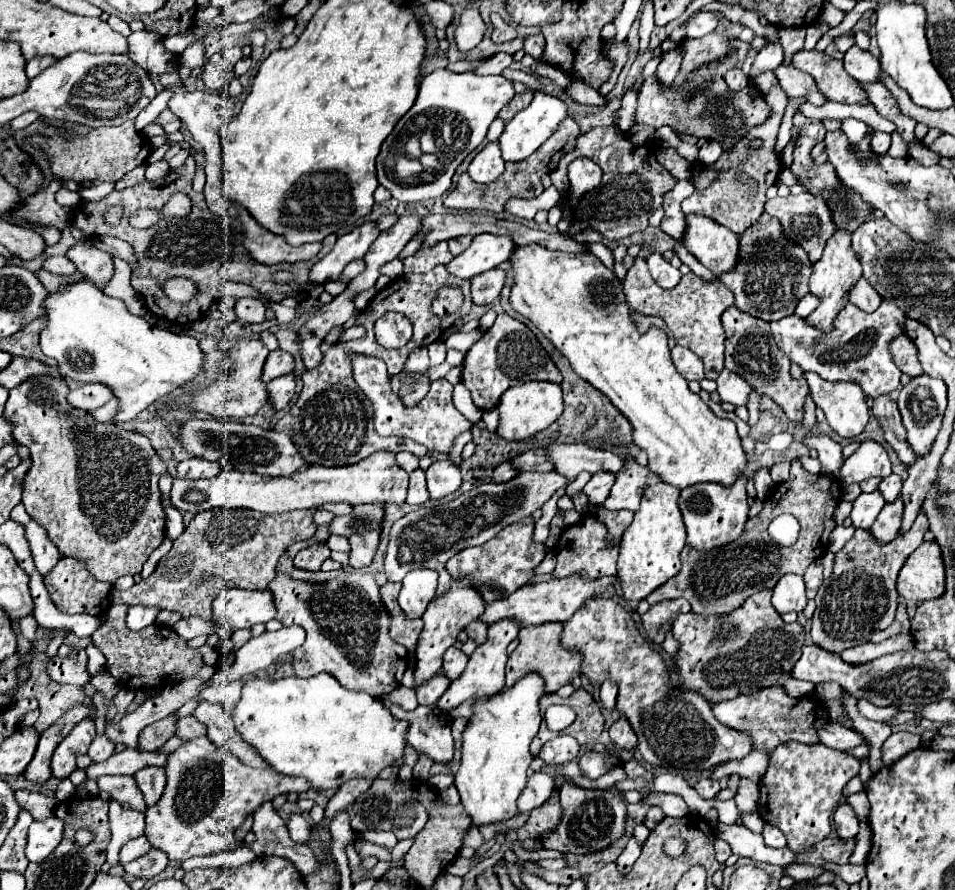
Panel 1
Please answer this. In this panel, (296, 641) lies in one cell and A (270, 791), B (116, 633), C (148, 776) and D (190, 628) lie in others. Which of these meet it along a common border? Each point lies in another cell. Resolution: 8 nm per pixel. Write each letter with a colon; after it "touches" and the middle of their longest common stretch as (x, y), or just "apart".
A: apart
B: touches (213, 675)
C: apart
D: apart

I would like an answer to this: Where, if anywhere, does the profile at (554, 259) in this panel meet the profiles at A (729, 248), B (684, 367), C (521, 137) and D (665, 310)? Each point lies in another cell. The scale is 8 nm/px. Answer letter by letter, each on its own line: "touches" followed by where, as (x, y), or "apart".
A: apart
B: touches (675, 367)
C: apart
D: touches (626, 297)

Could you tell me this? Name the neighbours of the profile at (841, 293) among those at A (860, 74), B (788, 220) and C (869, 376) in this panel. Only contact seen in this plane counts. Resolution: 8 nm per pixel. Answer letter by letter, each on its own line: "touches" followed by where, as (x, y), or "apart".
A: apart
B: touches (825, 246)
C: touches (831, 324)

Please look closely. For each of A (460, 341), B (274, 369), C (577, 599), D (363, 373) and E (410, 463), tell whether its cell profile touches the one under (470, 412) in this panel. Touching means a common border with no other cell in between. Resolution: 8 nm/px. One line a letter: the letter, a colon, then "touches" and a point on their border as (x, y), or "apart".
A: apart
B: apart
C: apart
D: touches (459, 410)
E: apart

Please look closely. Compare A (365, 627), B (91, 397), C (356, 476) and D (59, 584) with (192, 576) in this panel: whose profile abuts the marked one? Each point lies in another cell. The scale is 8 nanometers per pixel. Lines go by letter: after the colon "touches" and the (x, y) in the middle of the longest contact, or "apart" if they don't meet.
A: touches (272, 579)
B: apart
C: touches (269, 513)
D: touches (109, 596)

